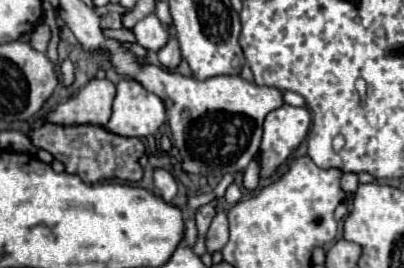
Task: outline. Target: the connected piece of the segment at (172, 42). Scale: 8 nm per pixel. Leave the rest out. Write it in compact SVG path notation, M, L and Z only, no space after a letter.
M176 35L168 37L168 43L158 51L158 59L166 69L174 69L180 63L180 45Z

